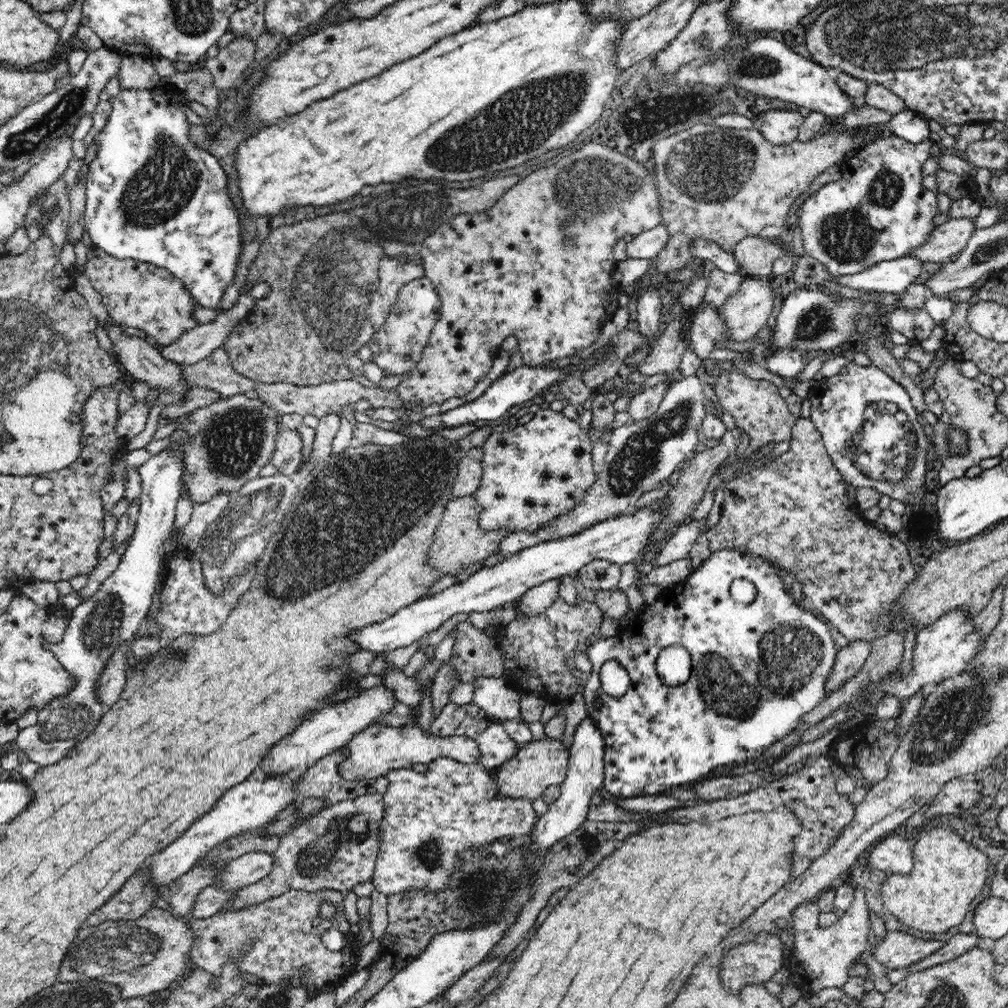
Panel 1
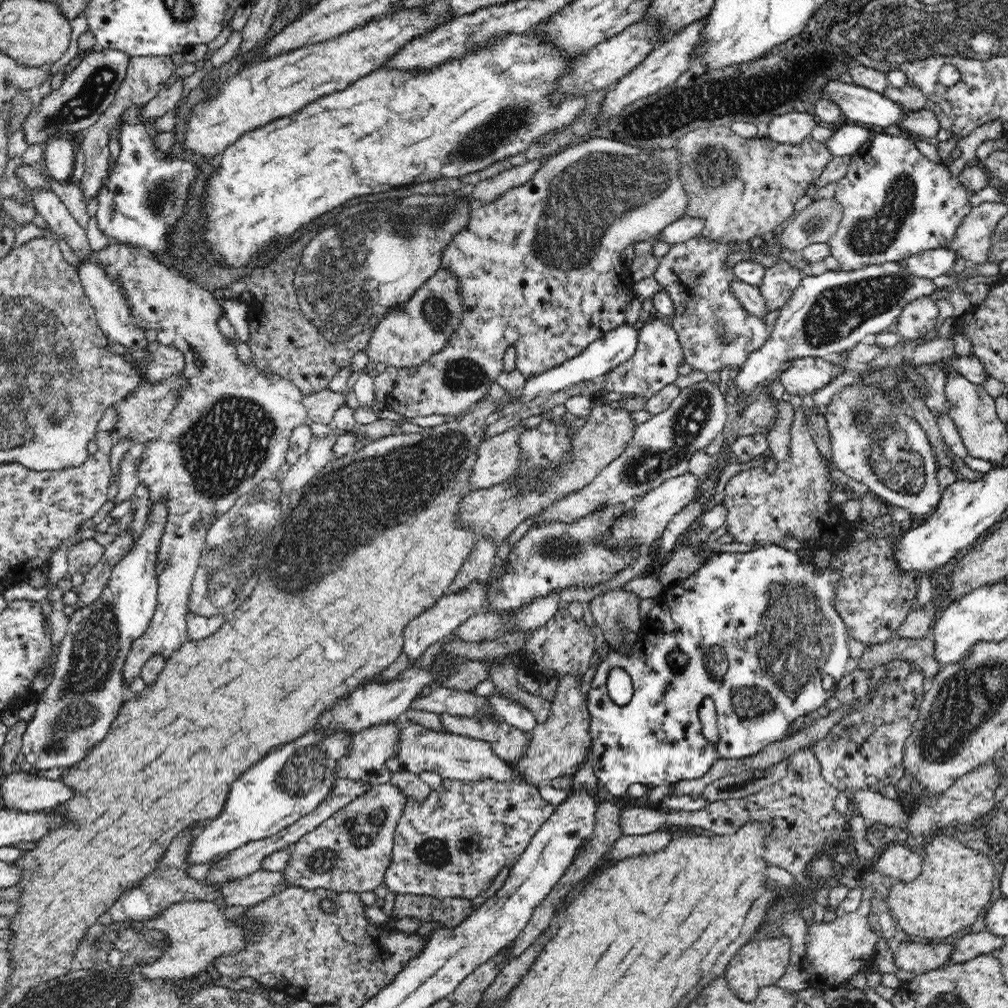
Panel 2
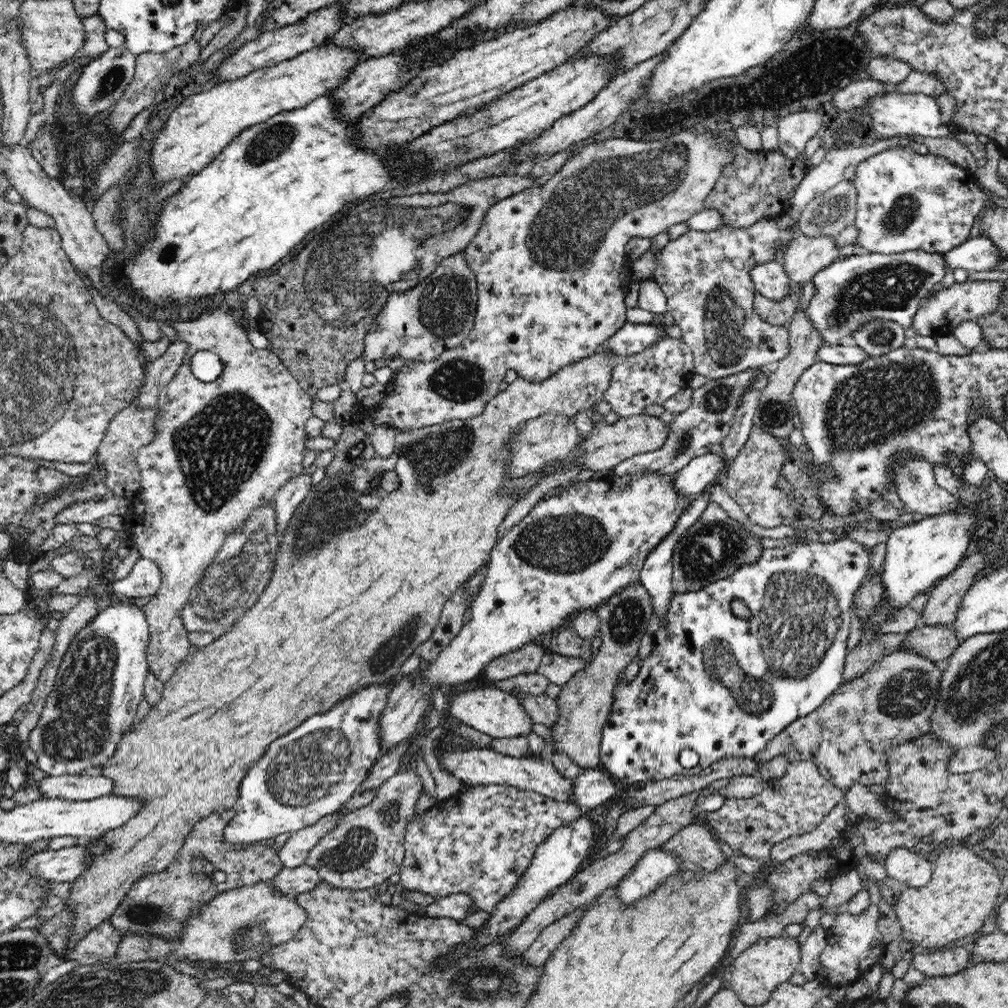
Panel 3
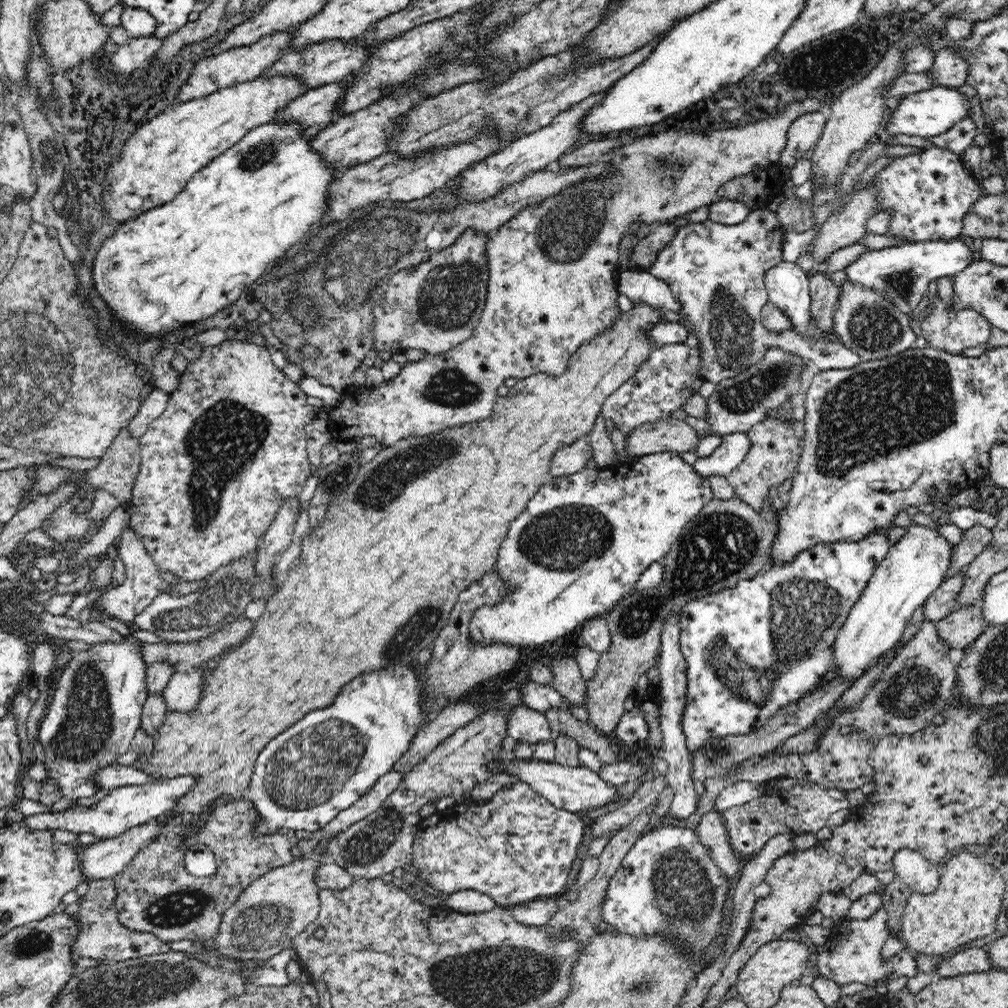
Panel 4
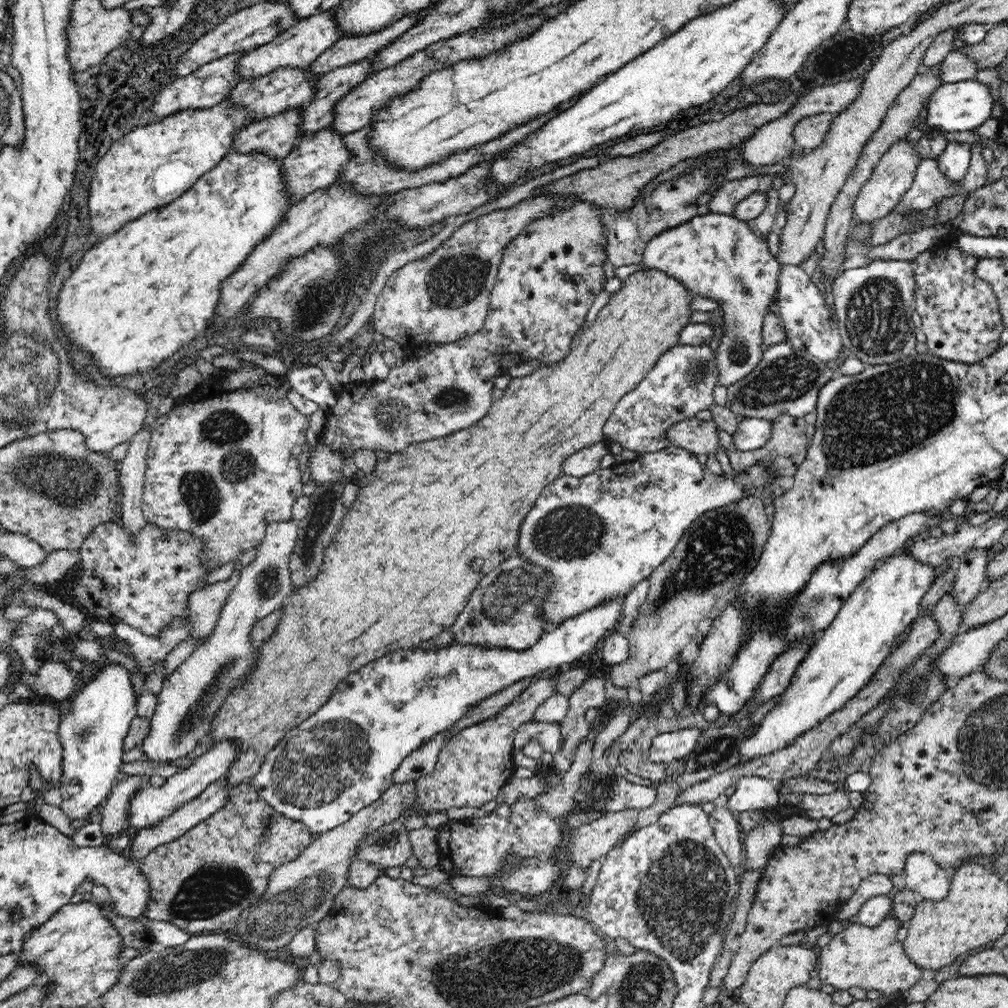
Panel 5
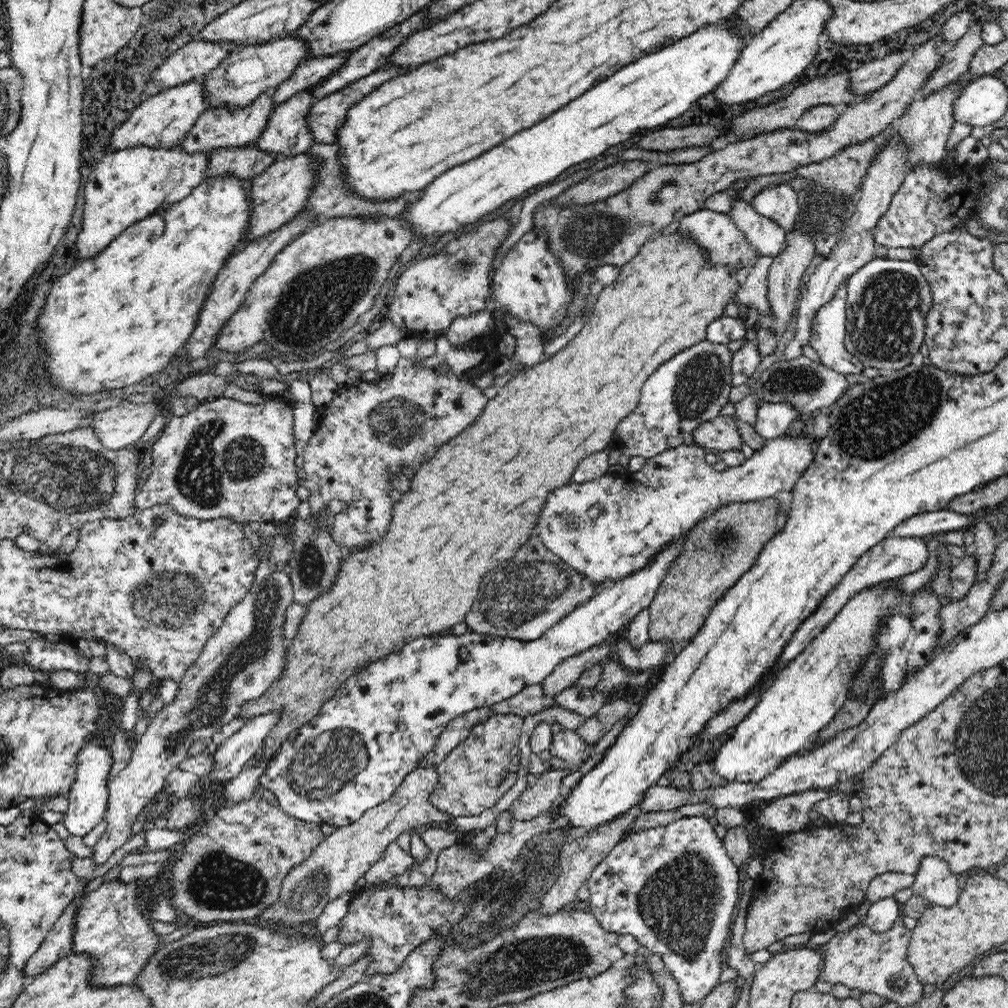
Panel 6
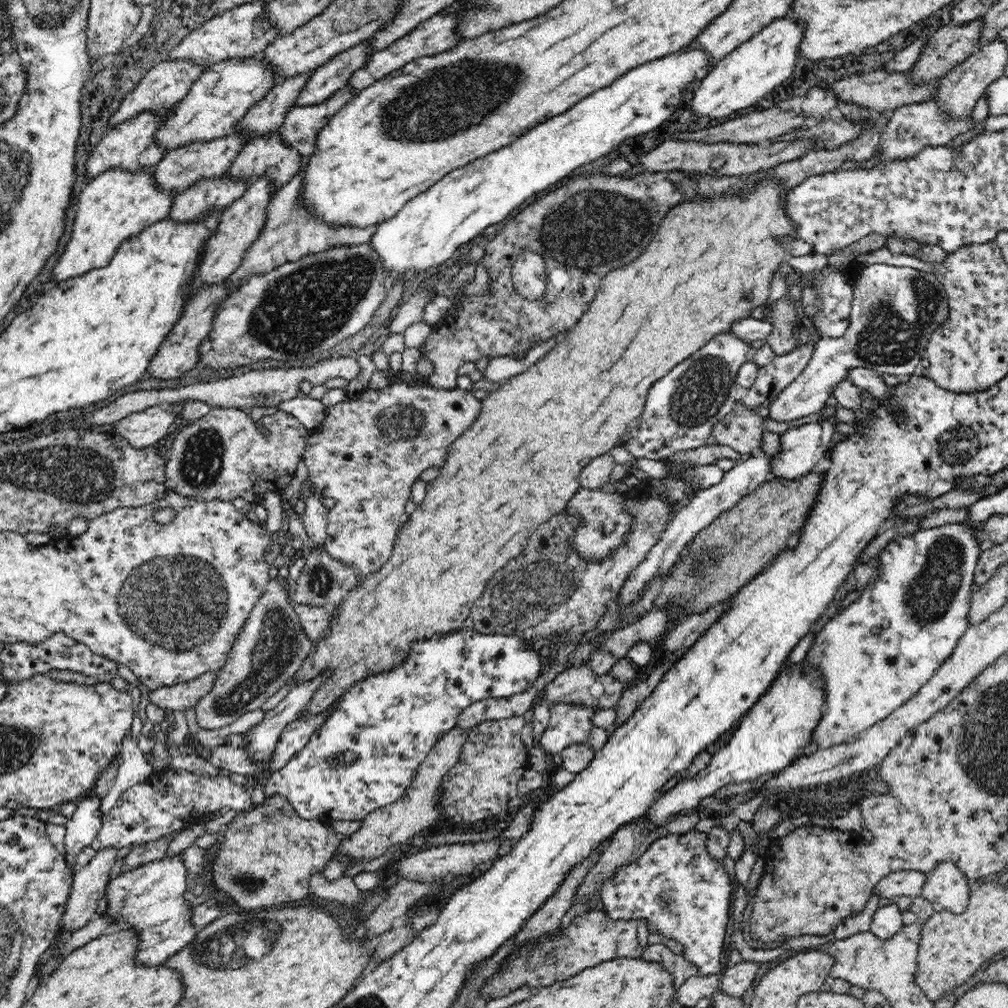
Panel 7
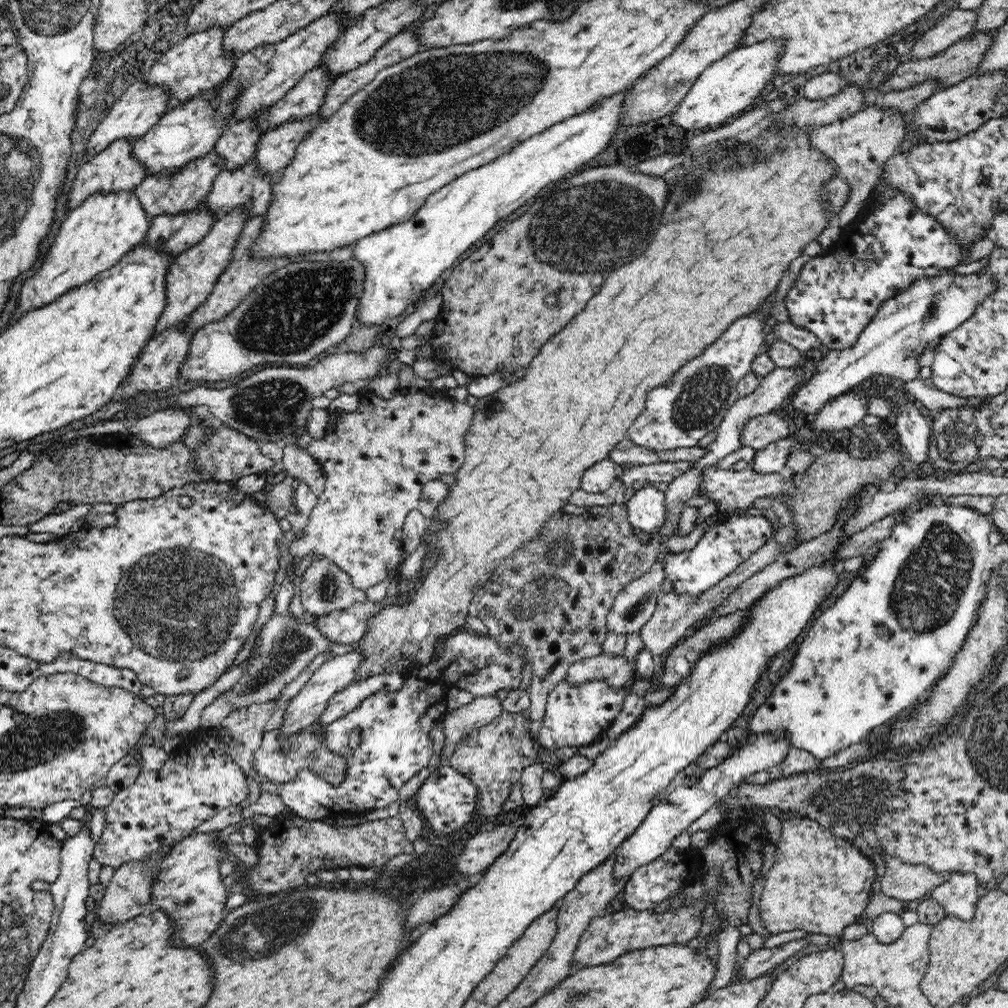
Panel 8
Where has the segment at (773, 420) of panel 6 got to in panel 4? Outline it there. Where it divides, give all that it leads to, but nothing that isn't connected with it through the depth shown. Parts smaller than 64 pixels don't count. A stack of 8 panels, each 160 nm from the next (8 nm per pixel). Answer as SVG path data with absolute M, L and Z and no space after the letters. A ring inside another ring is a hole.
M732 432L722 437L722 444L706 458L699 458L694 464L696 472L704 476L727 476L752 448L748 432Z

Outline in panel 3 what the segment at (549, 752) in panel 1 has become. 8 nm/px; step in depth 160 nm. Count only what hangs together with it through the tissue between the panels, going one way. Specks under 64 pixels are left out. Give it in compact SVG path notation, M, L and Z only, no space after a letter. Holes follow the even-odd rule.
M640 584L626 587L594 611L601 622L602 644L587 666L562 687L556 700L560 718L551 728L557 742L554 751L567 754L582 768L601 767L600 741L615 702L615 686L622 681L628 664L636 658L642 638L648 633L648 622L655 613L649 592Z

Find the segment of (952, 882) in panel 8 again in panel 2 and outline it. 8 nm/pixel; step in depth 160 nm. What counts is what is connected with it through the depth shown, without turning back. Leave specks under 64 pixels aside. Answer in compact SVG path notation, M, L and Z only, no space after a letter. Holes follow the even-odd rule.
M889 844L880 854L876 870L881 875L892 876L894 880L912 882L922 872L923 858L920 851L905 845Z

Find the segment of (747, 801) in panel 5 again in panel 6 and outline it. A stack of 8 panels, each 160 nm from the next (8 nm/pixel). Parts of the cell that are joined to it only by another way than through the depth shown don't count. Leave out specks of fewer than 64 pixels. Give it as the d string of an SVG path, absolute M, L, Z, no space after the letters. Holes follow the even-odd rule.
M884 582L870 588L862 589L846 602L836 618L812 639L812 642L784 668L780 668L776 678L770 682L768 688L760 694L756 706L742 718L735 726L734 733L726 740L712 758L712 773L729 782L758 782L769 776L792 755L800 753L804 748L809 748L812 736L820 732L834 715L842 708L848 699L848 680L850 674L864 664L868 652L874 648L874 636L878 632L878 622L890 616L902 596L902 592L890 587L891 582Z

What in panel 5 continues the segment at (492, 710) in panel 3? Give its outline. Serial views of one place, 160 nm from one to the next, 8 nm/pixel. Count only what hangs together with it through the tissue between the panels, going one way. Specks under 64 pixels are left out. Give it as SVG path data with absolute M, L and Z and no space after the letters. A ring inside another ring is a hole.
M528 721L516 731L514 747L523 748L528 740L537 740L544 751L552 755L561 747L561 730L558 724Z

